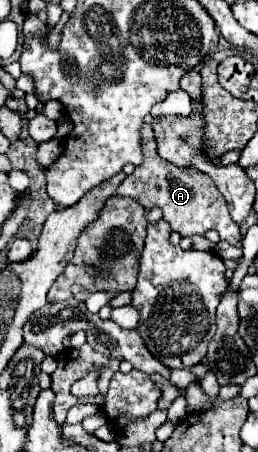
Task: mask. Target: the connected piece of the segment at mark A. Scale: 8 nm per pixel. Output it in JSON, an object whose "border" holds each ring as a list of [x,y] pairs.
{"border":[[[150,124],[142,126],[142,156],[144,162],[136,166],[134,174],[128,176],[116,190],[118,196],[134,198],[146,212],[150,206],[158,206],[164,212],[164,220],[170,224],[172,230],[180,232],[180,236],[192,236],[192,234],[206,234],[208,230],[216,230],[222,240],[230,242],[232,246],[242,246],[242,236],[238,224],[230,218],[228,204],[224,196],[214,186],[214,180],[208,174],[202,174],[194,168],[178,168],[156,154],[156,142],[154,132]]]}

